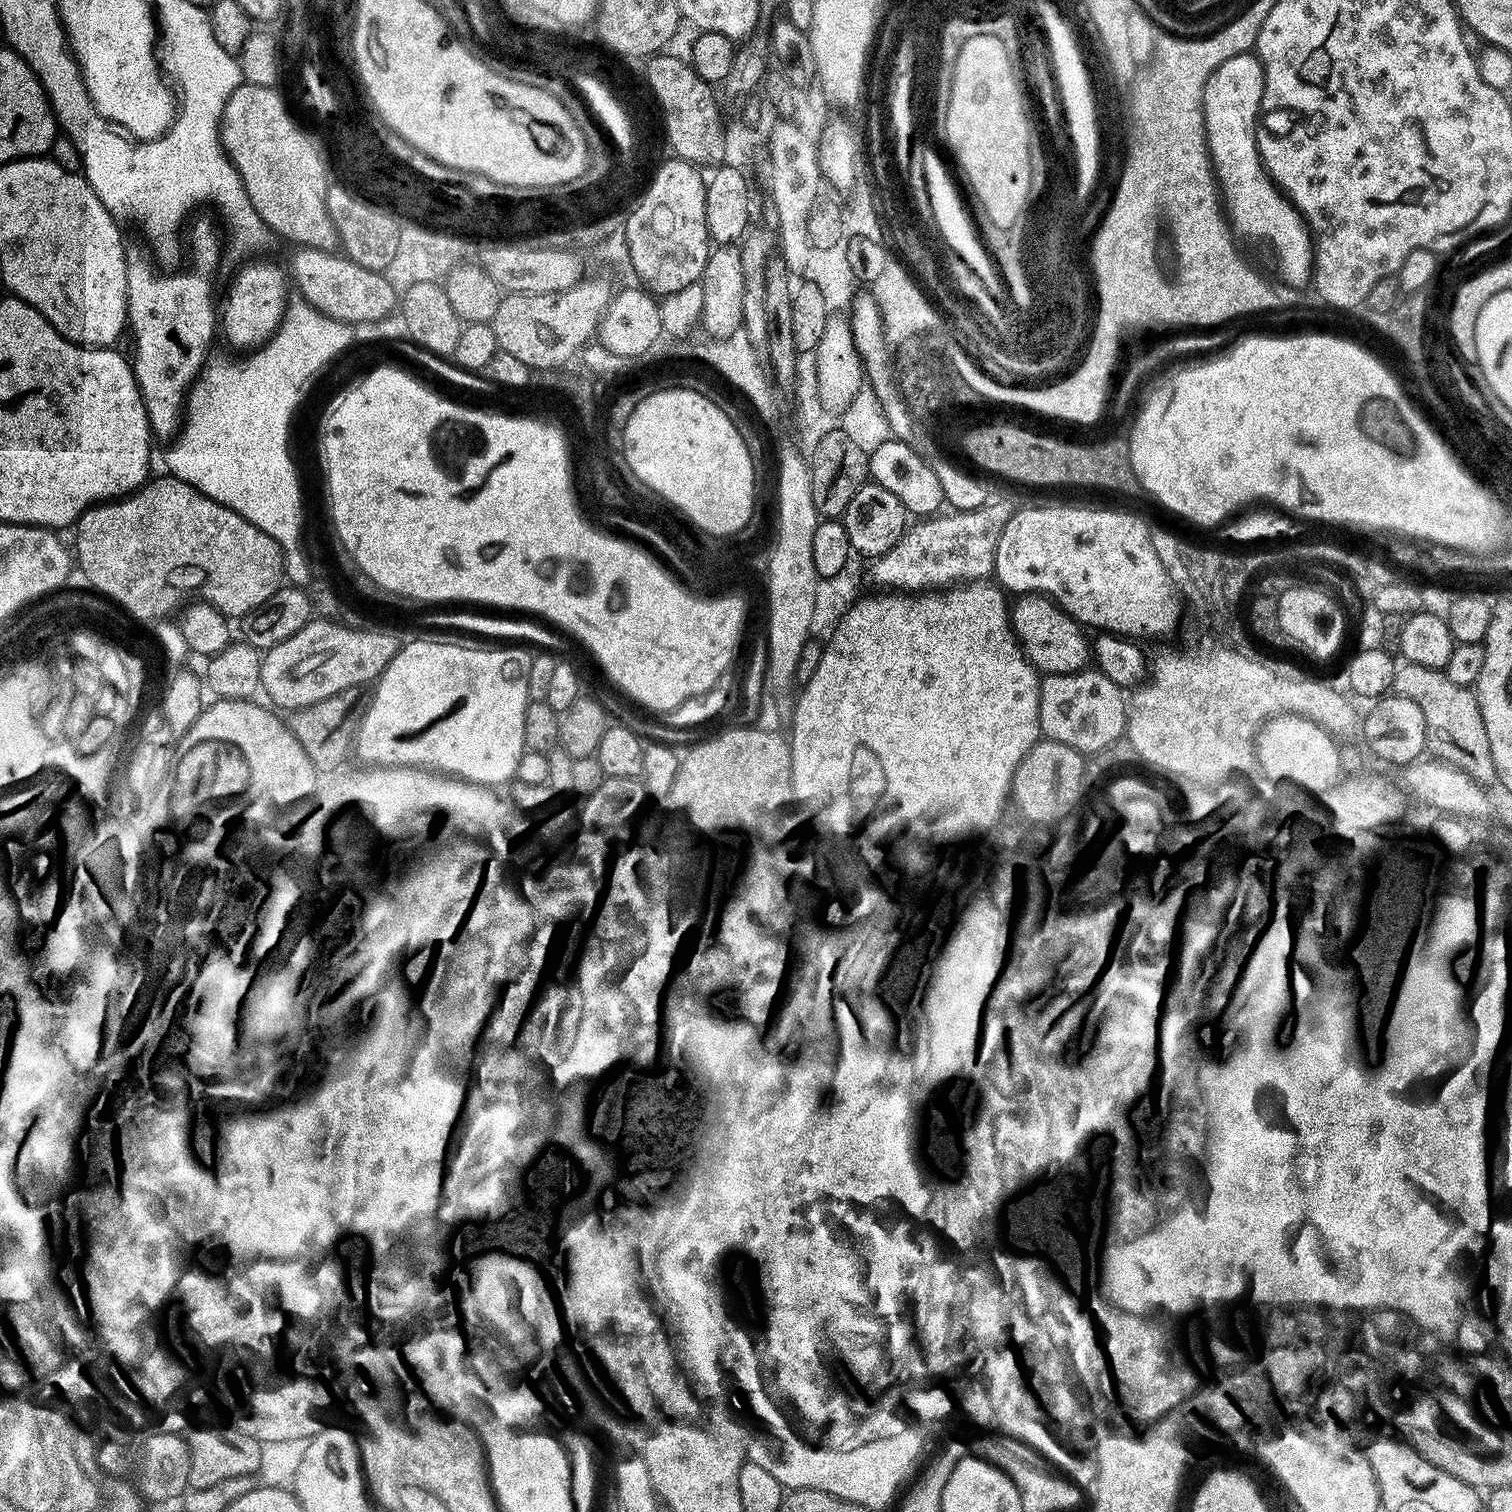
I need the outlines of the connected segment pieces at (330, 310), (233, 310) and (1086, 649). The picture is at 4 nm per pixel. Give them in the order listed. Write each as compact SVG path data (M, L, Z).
M297 247L295 251L292 256L292 276L304 295L301 297L330 318L353 326L382 320L397 307L398 293L391 288L384 274L366 270L347 256L332 250Z
M260 260L257 264L248 264L232 280L228 288L228 301L224 304L224 336L236 348L243 350L255 350L261 344L266 343L276 332L280 325L280 319L284 316L284 310L289 303L288 288L284 285L284 276L276 264L268 260Z
M1038 592L1021 595L1017 600L1020 601L1017 604L1015 601L1010 608L1012 631L1037 672L1053 676L1082 672L1089 667L1090 640L1084 637L1085 629L1073 616L1066 615L1050 596L1041 596Z

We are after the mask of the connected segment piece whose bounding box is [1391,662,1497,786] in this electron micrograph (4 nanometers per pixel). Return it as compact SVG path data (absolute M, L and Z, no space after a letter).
M1404 662L1397 667L1391 691L1402 698L1410 698L1410 702L1415 702L1422 709L1422 719L1426 722L1427 751L1435 759L1462 770L1462 774L1474 778L1474 782L1482 786L1497 783L1494 760L1490 758L1490 738L1486 738L1486 722L1482 722L1482 710L1476 701L1476 693L1471 687L1450 682L1443 670Z

